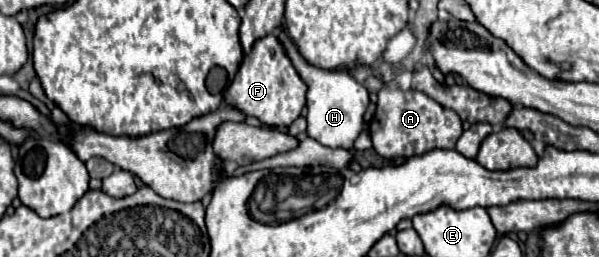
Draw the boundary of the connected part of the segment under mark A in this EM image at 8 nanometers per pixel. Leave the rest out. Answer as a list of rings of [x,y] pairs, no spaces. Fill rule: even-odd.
[[[383,86],[379,90],[377,112],[369,122],[369,136],[373,140],[373,148],[383,158],[393,156],[413,156],[425,154],[425,150],[453,150],[457,138],[461,136],[461,118],[435,100],[431,100],[425,92],[419,90],[399,90],[391,86]]]

